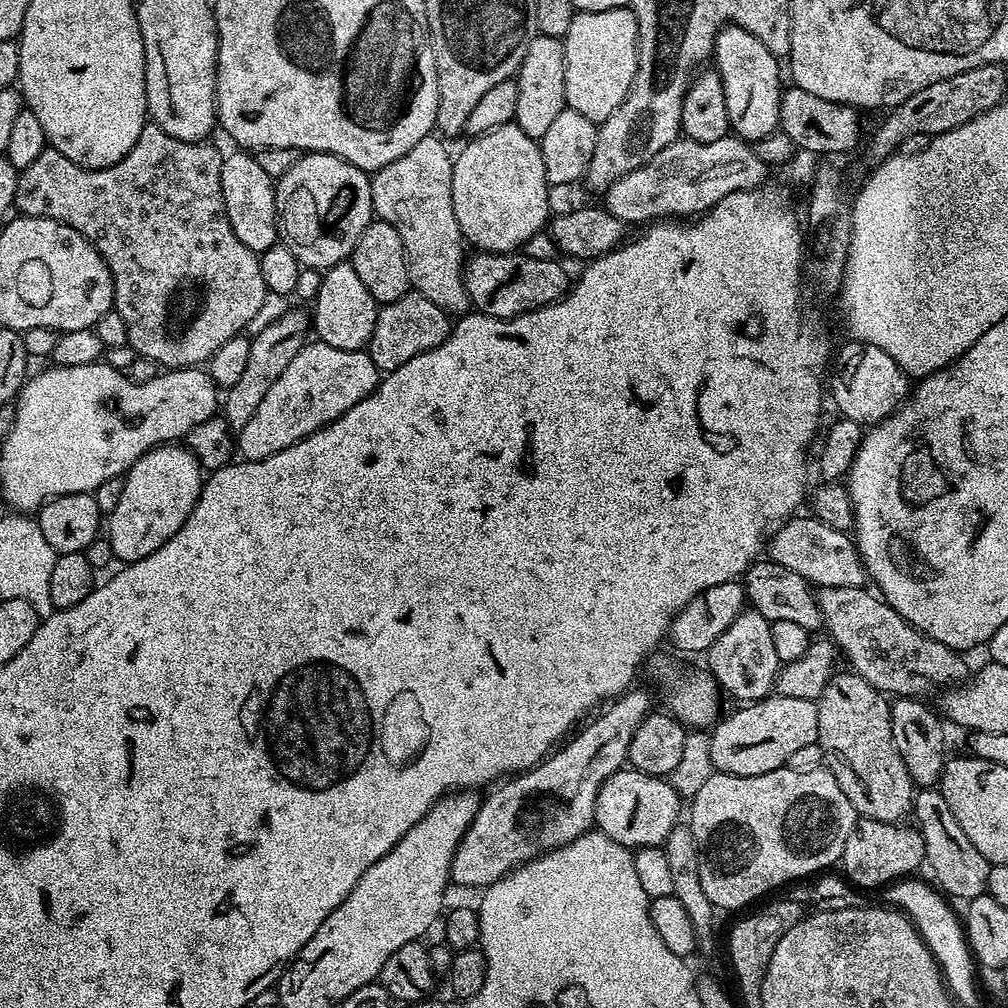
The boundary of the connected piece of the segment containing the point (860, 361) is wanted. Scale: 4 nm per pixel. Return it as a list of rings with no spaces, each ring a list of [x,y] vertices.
[[[849,339],[848,344],[840,348],[840,353],[835,353],[834,363],[830,368],[830,400],[836,403],[836,408],[845,420],[853,420],[862,426],[871,426],[880,420],[891,416],[910,395],[910,377],[908,373],[886,354],[886,350],[878,350],[878,346],[870,346],[861,340]]]

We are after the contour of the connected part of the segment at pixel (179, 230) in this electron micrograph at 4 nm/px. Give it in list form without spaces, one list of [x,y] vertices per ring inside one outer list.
[[[148,122],[145,123],[142,134],[138,138],[138,142],[130,150],[130,154],[126,154],[126,158],[122,158],[114,166],[109,168],[83,168],[74,162],[70,162],[70,158],[66,158],[66,154],[58,154],[58,150],[54,150],[51,146],[45,146],[42,154],[38,154],[38,158],[34,158],[34,162],[30,162],[30,166],[19,169],[20,177],[18,178],[18,194],[16,195],[15,211],[21,216],[33,216],[34,218],[50,218],[54,222],[62,222],[66,226],[70,226],[74,230],[78,230],[78,234],[82,234],[94,246],[94,250],[98,250],[98,254],[106,262],[106,266],[112,275],[112,299],[114,301],[114,310],[118,314],[122,314],[122,322],[126,322],[128,327],[128,347],[133,348],[140,358],[145,360],[153,360],[156,364],[161,364],[159,367],[164,370],[174,368],[190,368],[193,366],[207,365],[211,360],[212,355],[218,350],[218,346],[224,345],[225,342],[230,342],[230,338],[241,335],[252,323],[254,314],[258,314],[258,310],[262,306],[262,298],[266,298],[268,287],[266,282],[262,282],[262,270],[260,269],[260,257],[257,253],[251,252],[246,246],[242,246],[242,242],[238,242],[238,234],[234,234],[234,230],[230,226],[230,218],[226,214],[226,206],[222,198],[222,162],[224,156],[222,152],[212,145],[212,142],[182,142],[178,138],[170,138],[170,134],[166,134],[166,130],[162,130],[157,124]]]

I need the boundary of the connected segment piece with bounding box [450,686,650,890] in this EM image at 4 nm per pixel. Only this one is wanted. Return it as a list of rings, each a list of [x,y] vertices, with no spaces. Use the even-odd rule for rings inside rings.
[[[639,686],[633,687],[624,695],[617,696],[600,714],[597,720],[589,719],[567,743],[557,747],[535,768],[529,768],[527,772],[521,772],[497,783],[491,789],[493,792],[481,799],[478,814],[474,814],[474,822],[470,822],[462,842],[458,842],[454,850],[450,877],[453,885],[461,884],[464,888],[477,888],[477,890],[489,888],[491,884],[498,882],[526,861],[574,842],[574,838],[578,838],[593,827],[598,790],[602,790],[606,778],[610,778],[625,767],[630,750],[630,738],[634,738],[634,730],[638,730],[638,726],[650,714],[648,696]]]

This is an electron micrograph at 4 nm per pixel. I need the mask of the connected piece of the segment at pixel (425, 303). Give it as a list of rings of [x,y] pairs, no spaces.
[[[409,290],[402,298],[383,305],[377,311],[374,322],[374,334],[368,340],[366,349],[368,356],[379,368],[381,373],[387,374],[398,370],[410,358],[418,358],[418,354],[426,354],[426,350],[434,350],[450,331],[450,316],[430,298],[421,292]]]

